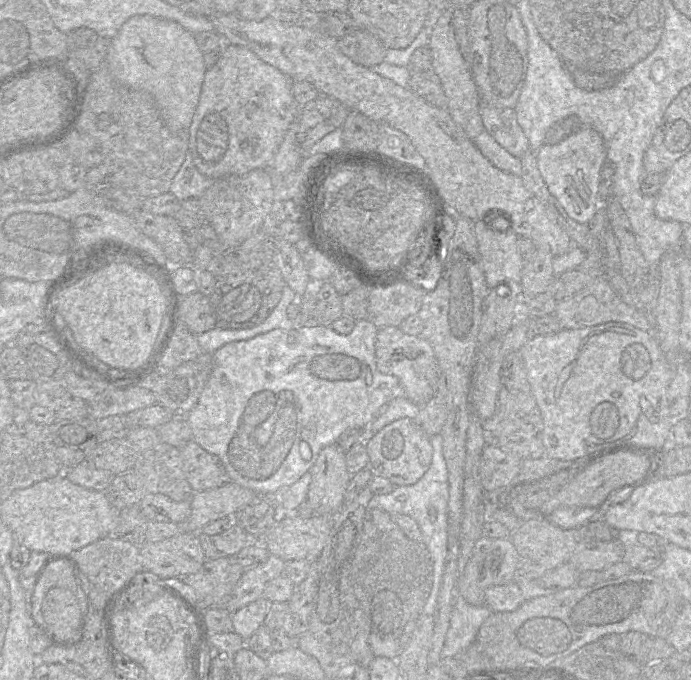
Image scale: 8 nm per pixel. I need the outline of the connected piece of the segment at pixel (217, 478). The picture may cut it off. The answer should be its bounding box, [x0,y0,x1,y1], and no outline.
[180,440,231,491]

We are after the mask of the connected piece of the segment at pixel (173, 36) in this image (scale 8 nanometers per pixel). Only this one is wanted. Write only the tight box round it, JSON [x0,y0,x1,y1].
[105,15,207,131]

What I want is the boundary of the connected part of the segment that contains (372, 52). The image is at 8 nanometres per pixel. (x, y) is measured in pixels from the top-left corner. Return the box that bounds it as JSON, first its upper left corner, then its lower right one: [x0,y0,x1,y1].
[336,28,387,67]

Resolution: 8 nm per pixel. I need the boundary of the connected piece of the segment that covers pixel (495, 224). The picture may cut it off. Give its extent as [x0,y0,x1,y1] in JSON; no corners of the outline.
[475,212,525,289]

